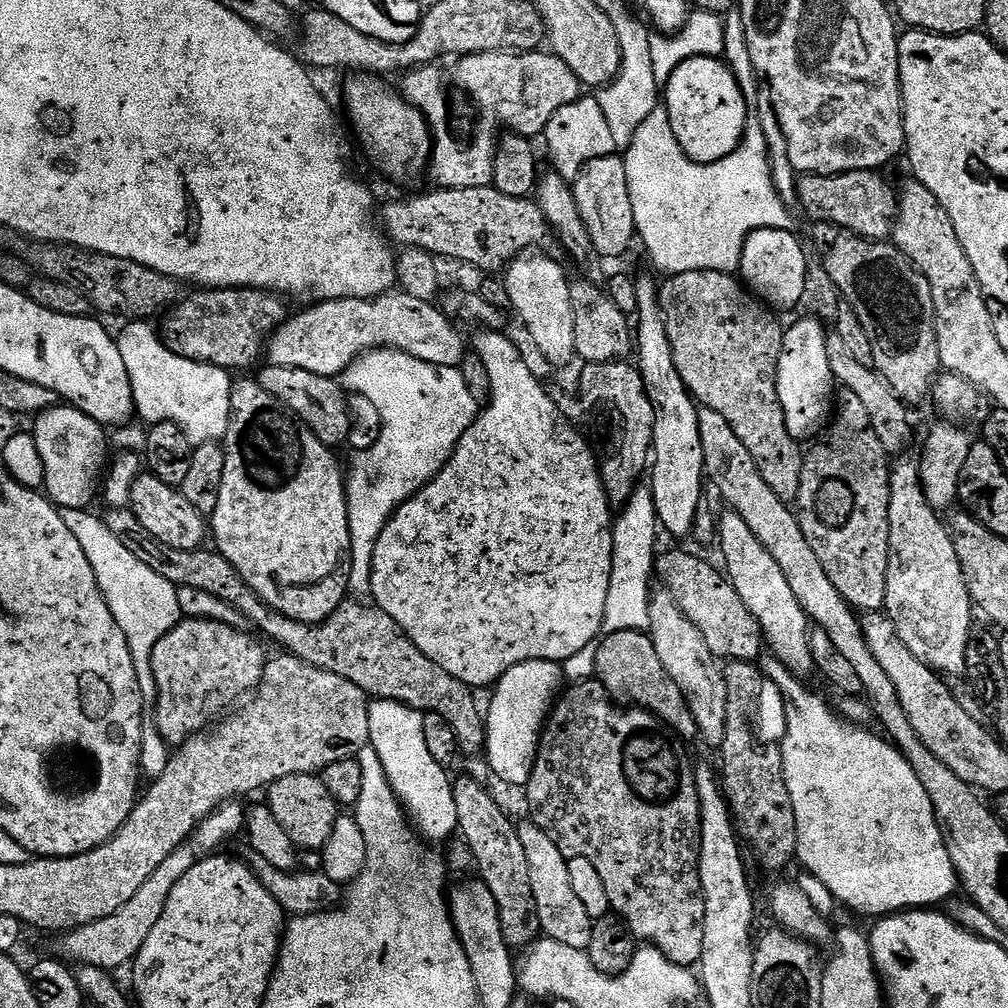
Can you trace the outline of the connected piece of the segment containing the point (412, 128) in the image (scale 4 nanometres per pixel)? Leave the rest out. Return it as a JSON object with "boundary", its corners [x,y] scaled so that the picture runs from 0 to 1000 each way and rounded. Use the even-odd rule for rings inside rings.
{"boundary":[[[349,73],[341,83],[341,103],[345,106],[345,119],[357,138],[363,154],[367,155],[385,175],[397,179],[409,163],[426,158],[431,143],[427,138],[427,125],[413,106],[406,103],[396,90],[376,83],[376,78],[365,73]]]}

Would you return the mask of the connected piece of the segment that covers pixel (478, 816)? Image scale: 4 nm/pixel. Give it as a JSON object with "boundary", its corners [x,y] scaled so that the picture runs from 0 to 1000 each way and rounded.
{"boundary":[[[468,770],[451,771],[448,787],[450,800],[454,802],[455,828],[469,847],[471,864],[476,864],[473,865],[475,872],[490,887],[498,928],[506,941],[523,941],[537,928],[537,923],[526,875],[526,859],[522,855],[522,843],[518,843],[518,835],[512,826],[513,818],[504,814],[495,796]]]}

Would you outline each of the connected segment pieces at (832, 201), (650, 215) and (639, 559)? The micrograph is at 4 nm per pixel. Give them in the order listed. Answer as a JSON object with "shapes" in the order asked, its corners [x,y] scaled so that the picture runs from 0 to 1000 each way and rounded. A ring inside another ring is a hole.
{"shapes":[[[[869,169],[832,171],[830,175],[798,173],[793,176],[789,193],[794,194],[795,204],[807,214],[807,219],[829,222],[861,238],[880,239],[889,216],[891,187],[873,174]]],[[[654,103],[629,131],[629,137],[619,151],[619,164],[625,202],[632,212],[632,235],[639,237],[639,246],[648,264],[659,270],[660,275],[692,268],[733,271],[738,241],[745,230],[753,226],[787,225],[786,214],[778,203],[781,202],[779,195],[770,189],[766,180],[766,165],[762,161],[762,146],[756,125],[748,117],[743,118],[738,126],[738,138],[734,140],[733,147],[723,155],[707,163],[688,163],[669,135],[662,107]]],[[[619,508],[610,513],[607,522],[607,561],[605,585],[601,585],[601,605],[596,628],[633,627],[642,624],[645,617],[646,587],[649,580],[649,548],[635,544],[635,516]]]]}

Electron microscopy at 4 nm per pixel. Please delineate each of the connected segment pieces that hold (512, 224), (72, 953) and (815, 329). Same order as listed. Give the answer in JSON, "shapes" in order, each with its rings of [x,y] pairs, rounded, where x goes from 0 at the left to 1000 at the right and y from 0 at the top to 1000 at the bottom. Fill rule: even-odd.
{"shapes":[[[[434,186],[433,190],[421,190],[418,194],[405,194],[402,198],[389,198],[381,207],[376,207],[375,218],[379,223],[380,229],[383,231],[386,239],[392,240],[394,238],[397,244],[404,246],[418,246],[423,250],[428,250],[431,255],[438,256],[438,254],[445,254],[448,258],[457,258],[460,262],[465,262],[468,266],[477,266],[480,272],[492,272],[492,270],[501,265],[505,260],[512,257],[513,254],[523,251],[525,248],[536,248],[543,238],[546,238],[546,227],[544,225],[544,217],[542,212],[538,212],[535,202],[528,196],[506,196],[506,192],[498,192],[490,186],[482,187],[438,187]]],[[[225,796],[211,802],[193,821],[183,836],[167,848],[165,853],[145,871],[145,879],[129,891],[129,895],[124,895],[109,911],[101,911],[97,915],[89,915],[80,921],[73,921],[63,930],[63,944],[68,948],[66,951],[79,952],[80,957],[89,956],[98,960],[116,962],[122,958],[130,957],[134,952],[137,942],[149,931],[149,923],[153,923],[157,911],[161,909],[161,903],[165,899],[165,891],[173,879],[177,879],[177,871],[185,867],[197,853],[202,852],[203,848],[211,844],[213,837],[222,836],[228,829],[238,829],[242,820],[242,812],[244,809],[243,799],[234,798],[238,796]]],[[[813,316],[810,317],[794,317],[786,322],[783,320],[778,330],[778,346],[772,355],[772,399],[778,412],[780,427],[791,435],[802,433],[813,420],[816,422],[827,401],[827,378],[823,355],[819,351],[822,330],[817,329],[818,322]]]]}

